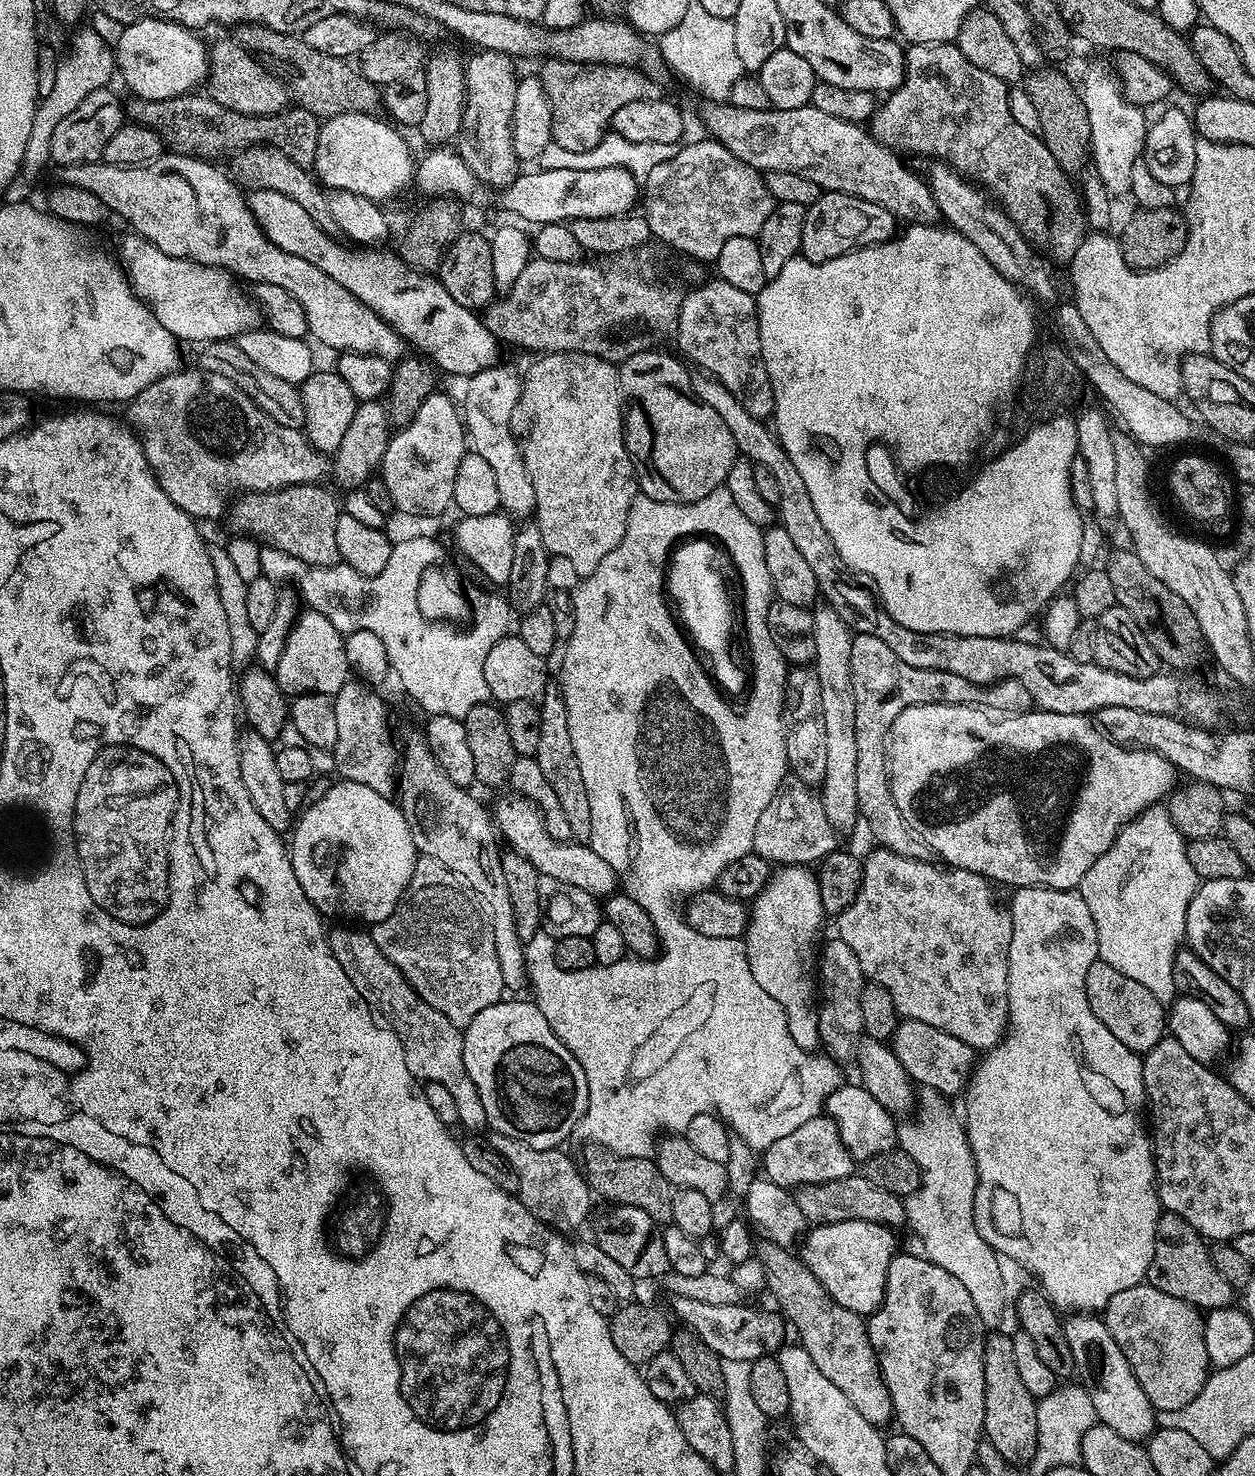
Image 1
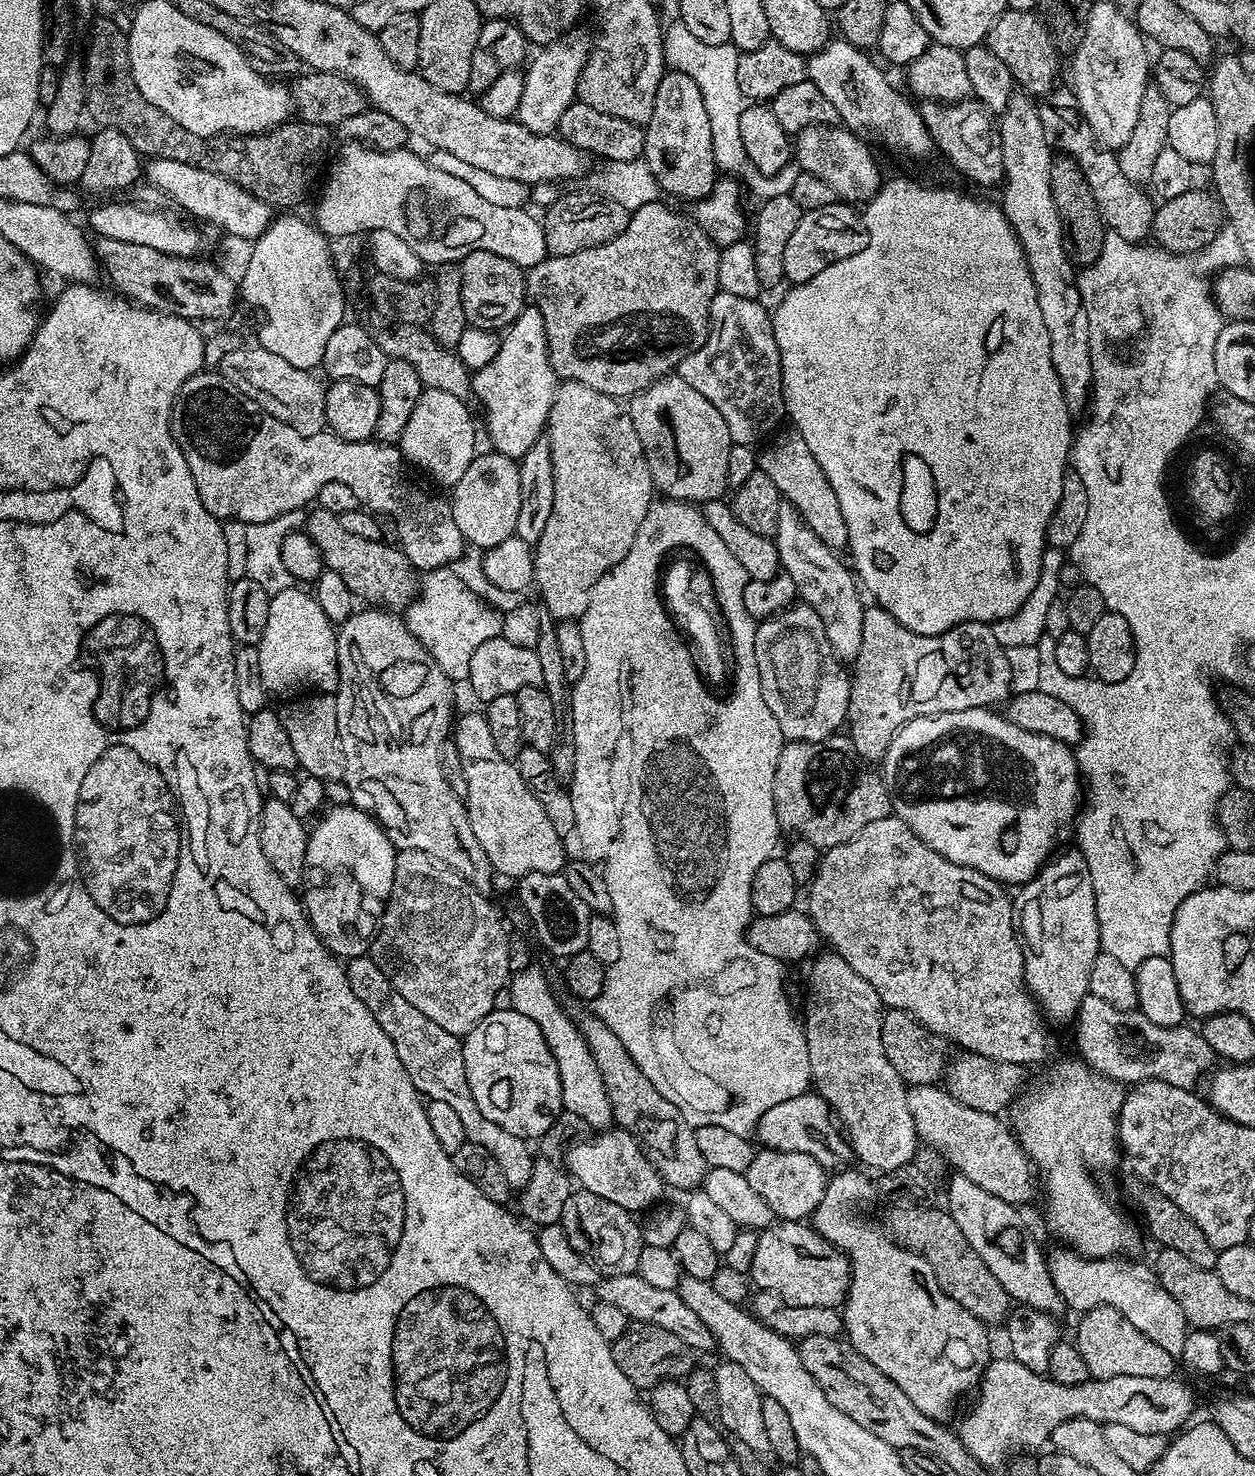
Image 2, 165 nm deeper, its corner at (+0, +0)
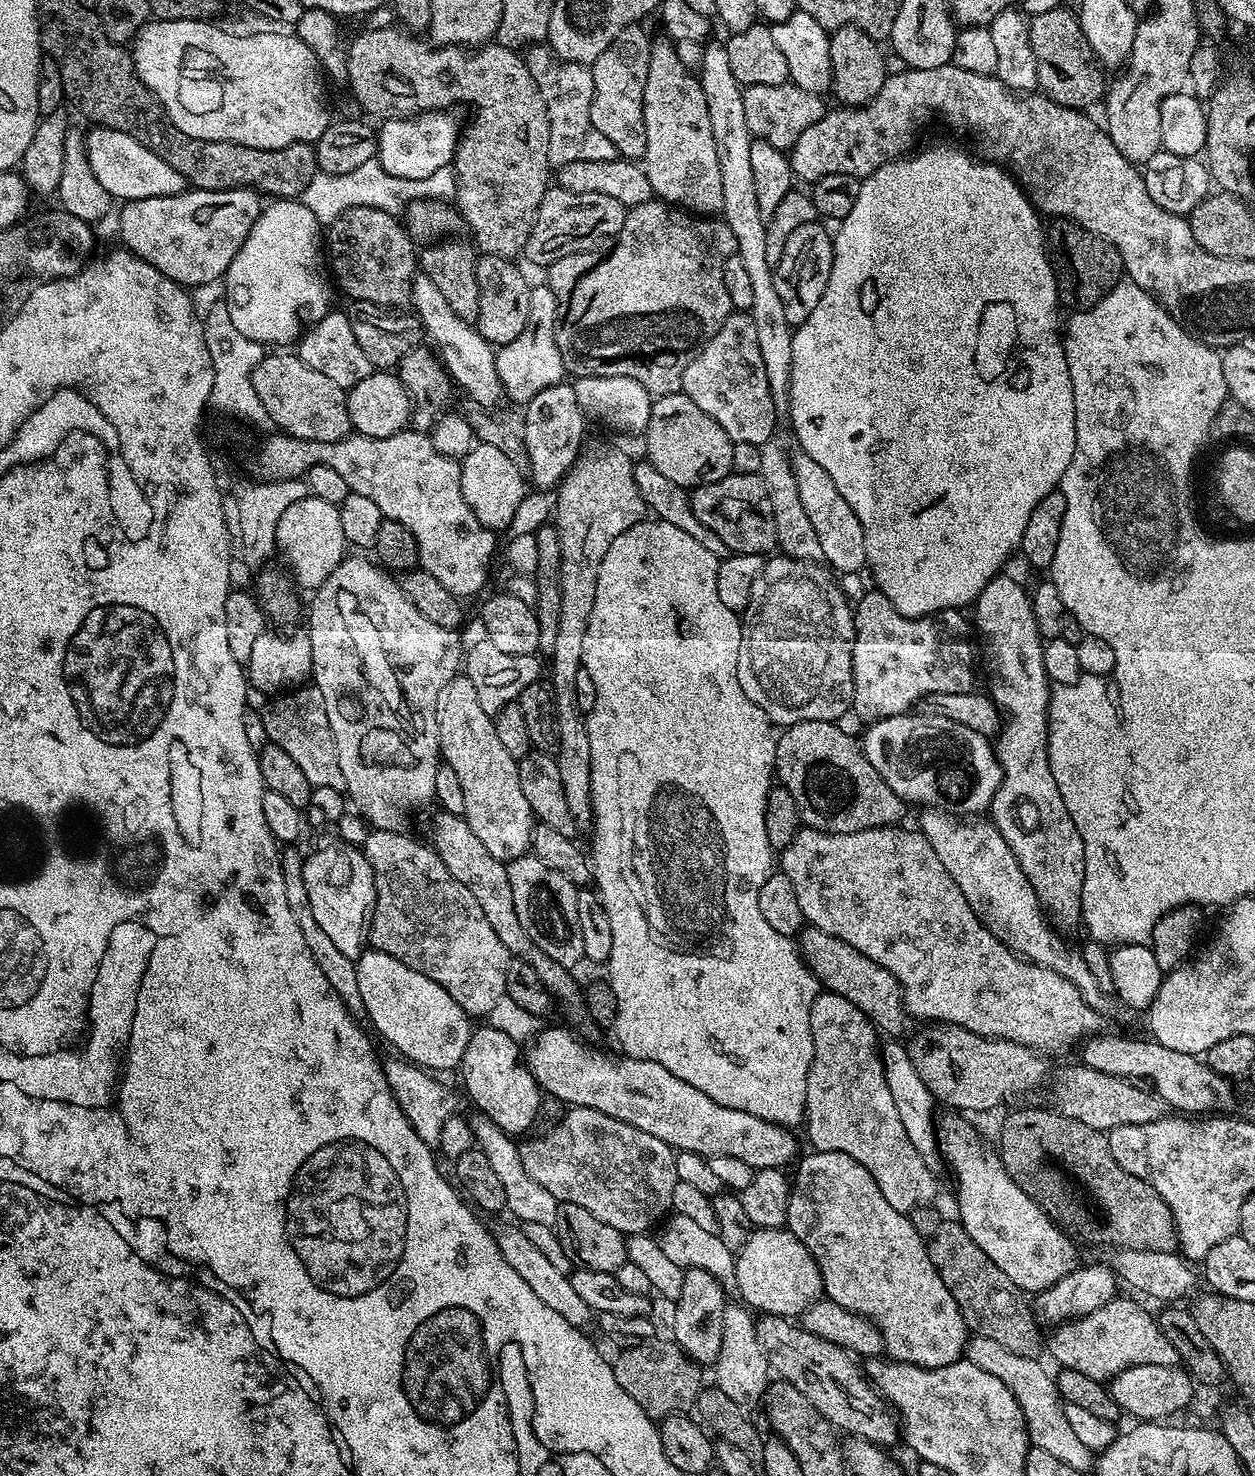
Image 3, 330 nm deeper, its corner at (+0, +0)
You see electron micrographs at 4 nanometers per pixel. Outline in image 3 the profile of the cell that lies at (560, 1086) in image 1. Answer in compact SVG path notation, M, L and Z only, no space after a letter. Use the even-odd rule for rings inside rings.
M481 1026L473 1031L462 1061L464 1088L469 1098L476 1103L480 1114L509 1134L526 1131L540 1115L542 1089L522 1059L520 1048L521 1045L510 1038L510 1034Z

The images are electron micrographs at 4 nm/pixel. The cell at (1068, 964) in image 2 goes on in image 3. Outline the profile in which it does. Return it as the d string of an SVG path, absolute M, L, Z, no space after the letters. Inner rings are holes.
M1012 576L994 577L974 605L974 628L984 639L992 659L992 677L986 692L1006 719L994 740L996 757L1004 772L992 799L990 819L1014 850L1022 874L1034 886L1046 915L1057 929L1080 928L1080 899L1086 874L1086 854L1082 834L1058 794L1058 782L1050 774L1048 757L1048 697L1050 681L1044 665L1045 641L1034 622L1029 589Z

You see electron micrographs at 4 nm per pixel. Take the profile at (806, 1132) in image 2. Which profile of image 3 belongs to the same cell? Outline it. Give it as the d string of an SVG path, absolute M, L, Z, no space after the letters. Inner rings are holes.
M545 1027L535 1037L531 1045L533 1048L529 1052L527 1049L526 1063L541 1089L559 1098L565 1106L598 1110L610 1118L618 1118L622 1122L633 1124L638 1130L666 1142L676 1152L693 1152L705 1158L726 1154L730 1158L739 1158L754 1170L783 1169L784 1164L791 1165L797 1159L796 1136L792 1133L795 1131L791 1127L771 1124L762 1118L754 1118L752 1114L746 1114L742 1110L730 1110L714 1102L714 1098L702 1094L702 1090L694 1090L690 1082L674 1078L674 1074L670 1074L666 1066L658 1066L658 1062L636 1060L633 1056L626 1055L607 1056L606 1053L583 1044L578 1037L571 1036L564 1028L547 1028Z

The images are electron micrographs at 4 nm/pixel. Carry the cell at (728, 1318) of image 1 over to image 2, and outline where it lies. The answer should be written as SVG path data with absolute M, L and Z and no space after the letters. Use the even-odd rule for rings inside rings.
M608 1274L595 1285L595 1292L595 1299L599 1303L622 1310L622 1314L626 1314L629 1321L662 1326L662 1330L670 1330L670 1334L682 1338L682 1342L686 1342L686 1346L690 1346L693 1350L713 1347L712 1332L704 1325L702 1318L698 1318L698 1314L694 1314L694 1310L686 1306L686 1302L682 1302L677 1290L661 1290L661 1288L650 1286L650 1282L646 1282L638 1274L622 1274L621 1276Z

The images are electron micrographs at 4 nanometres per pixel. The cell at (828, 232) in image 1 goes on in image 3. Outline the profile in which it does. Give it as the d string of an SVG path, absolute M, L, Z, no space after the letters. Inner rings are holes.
M820 222L798 226L798 230L786 238L786 250L782 250L782 258L774 265L774 290L778 290L778 298L782 300L786 322L793 326L810 318L822 294L826 294L826 282L830 282L834 236L823 226Z

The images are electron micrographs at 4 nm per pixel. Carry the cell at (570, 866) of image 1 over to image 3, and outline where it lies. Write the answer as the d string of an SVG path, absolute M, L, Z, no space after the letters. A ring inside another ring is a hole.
M458 674L450 681L444 689L438 694L438 702L436 703L436 721L438 722L438 734L440 735L440 754L443 763L450 766L450 770L454 770L454 774L458 774L458 783L462 785L462 794L466 798L466 810L463 817L468 821L470 830L474 830L474 834L478 834L478 839L486 846L486 850L490 850L490 854L494 854L494 858L505 862L517 860L518 857L525 855L532 847L532 830L534 827L534 817L530 810L530 802L526 802L526 794L522 794L522 786L518 778L518 770L520 765L517 760L512 757L506 749L502 747L502 741L498 738L498 730L493 717L486 714L486 710L482 710L482 702L478 702L478 690L474 690L474 682L470 682L470 678L466 674Z

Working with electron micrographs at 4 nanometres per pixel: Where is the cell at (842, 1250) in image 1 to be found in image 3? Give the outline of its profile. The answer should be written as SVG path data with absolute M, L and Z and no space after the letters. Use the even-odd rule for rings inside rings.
M787 1227L756 1228L735 1253L735 1259L739 1299L757 1313L796 1318L821 1299L824 1283L816 1259Z

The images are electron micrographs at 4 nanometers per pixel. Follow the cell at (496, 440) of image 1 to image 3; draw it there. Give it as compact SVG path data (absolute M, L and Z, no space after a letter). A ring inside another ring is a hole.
M547 283L535 285L530 294L530 314L526 318L526 330L514 342L499 345L496 352L496 369L504 396L519 406L527 405L542 390L561 383L565 379L562 354L558 354L556 341L556 311L558 302L548 289Z

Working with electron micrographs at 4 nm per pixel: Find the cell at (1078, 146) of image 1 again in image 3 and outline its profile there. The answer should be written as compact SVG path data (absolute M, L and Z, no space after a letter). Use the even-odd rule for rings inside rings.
M1056 218L1046 228L1048 255L1056 271L1060 303L1068 310L1093 308L1119 280L1125 279L1122 254L1106 238L1086 230L1067 218Z

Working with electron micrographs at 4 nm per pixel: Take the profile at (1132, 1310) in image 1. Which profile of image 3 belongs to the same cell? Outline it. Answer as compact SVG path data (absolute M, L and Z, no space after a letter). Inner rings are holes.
M1123 1298L1111 1300L1106 1306L1080 1317L1079 1320L1061 1323L1053 1332L1056 1333L1049 1340L1047 1337L1046 1352L1057 1360L1057 1365L1060 1368L1073 1368L1078 1370L1078 1374L1086 1374L1086 1378L1094 1378L1101 1382L1111 1381L1112 1377L1130 1366L1177 1366L1180 1364L1178 1350L1174 1350L1170 1338L1162 1334L1157 1317L1151 1316L1142 1305L1135 1304L1132 1300L1123 1300Z

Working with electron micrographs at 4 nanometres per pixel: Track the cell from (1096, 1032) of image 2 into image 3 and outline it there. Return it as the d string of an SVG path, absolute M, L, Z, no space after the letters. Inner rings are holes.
M804 826L799 829L790 844L779 853L778 868L786 878L790 878L790 886L794 886L794 894L798 897L798 906L802 906L802 914L811 927L826 930L826 934L834 934L834 938L842 938L842 942L850 942L854 950L866 954L866 958L878 962L878 966L894 974L894 978L900 983L900 992L904 996L904 1007L908 1009L909 1017L916 1019L917 1016L918 1019L924 1020L920 1022L956 1024L959 1028L965 1028L979 1036L1016 1042L1027 1048L1033 1048L1035 1052L1041 1054L1068 1052L1072 1047L1075 1049L1081 1042L1101 1031L1101 1013L1088 1005L1086 998L1082 998L1080 991L1071 982L1054 970L1042 967L1041 964L1031 964L1028 960L1020 959L980 923L980 919L970 910L962 890L958 890L954 878L950 878L946 866L938 862L938 854L934 854L934 846L930 846L923 832L919 830L907 832L904 826L889 826L858 830L854 834L830 834Z

